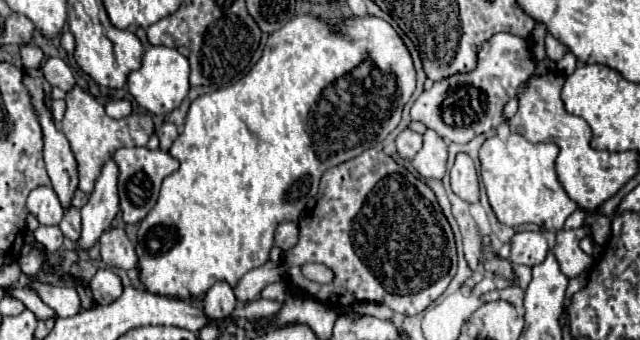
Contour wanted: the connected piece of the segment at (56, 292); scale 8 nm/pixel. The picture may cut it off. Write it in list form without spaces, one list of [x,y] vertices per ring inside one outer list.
[[[30,279],[26,289],[34,291],[46,305],[50,305],[58,313],[58,317],[72,317],[82,309],[80,297],[74,287],[56,287],[38,279]]]

